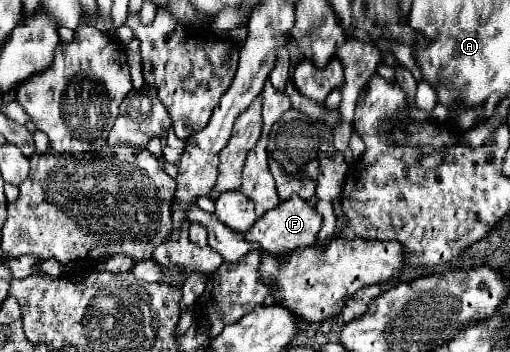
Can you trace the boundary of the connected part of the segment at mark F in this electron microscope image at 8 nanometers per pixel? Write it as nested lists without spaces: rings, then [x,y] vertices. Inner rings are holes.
[[[292,195],[288,201],[282,201],[280,205],[276,205],[274,209],[270,209],[268,213],[264,213],[254,225],[252,229],[248,229],[244,233],[244,237],[250,243],[260,243],[260,247],[270,253],[270,255],[280,255],[280,253],[290,253],[296,247],[304,247],[304,245],[314,245],[316,243],[316,233],[322,225],[320,213],[310,207],[304,199],[300,199],[298,195]]]

